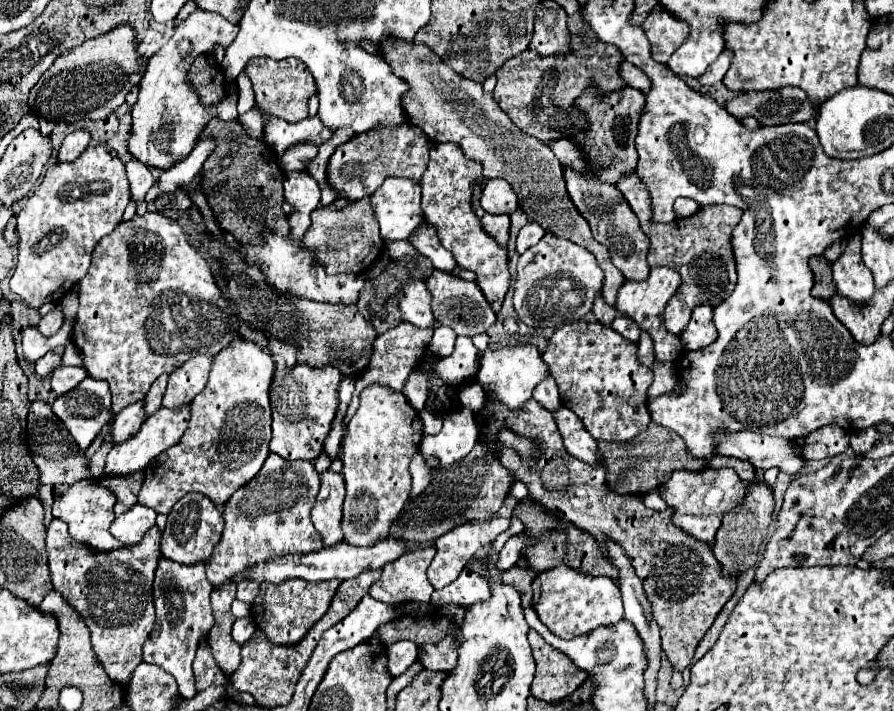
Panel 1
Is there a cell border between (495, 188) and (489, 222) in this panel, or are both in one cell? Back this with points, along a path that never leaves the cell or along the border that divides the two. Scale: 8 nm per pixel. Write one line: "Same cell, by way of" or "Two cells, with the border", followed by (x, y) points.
Two cells, with the border (485, 181), (484, 190), (482, 191), (480, 199), (480, 205), (484, 208), (484, 211), (487, 211), (492, 215), (510, 214)

